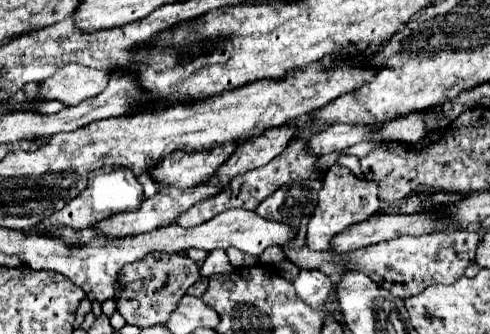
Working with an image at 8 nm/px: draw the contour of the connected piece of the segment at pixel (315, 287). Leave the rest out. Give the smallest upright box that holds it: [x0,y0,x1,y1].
[294,270,334,314]

